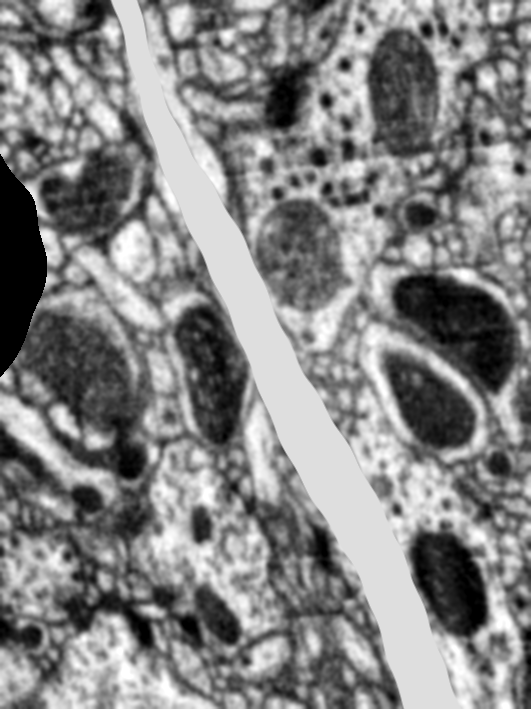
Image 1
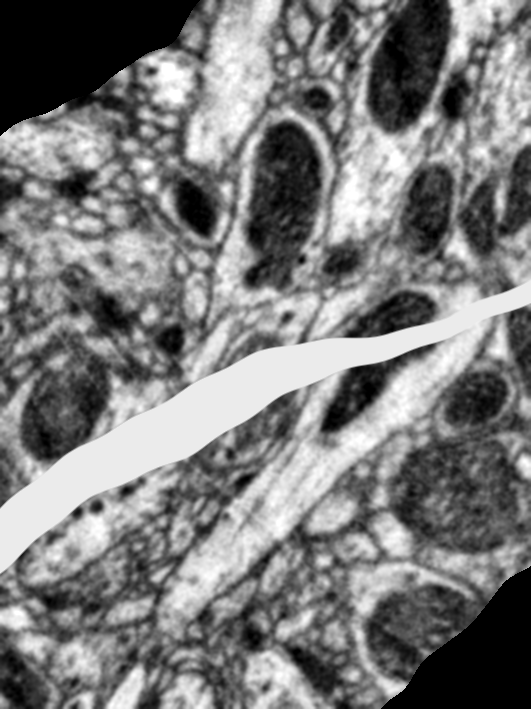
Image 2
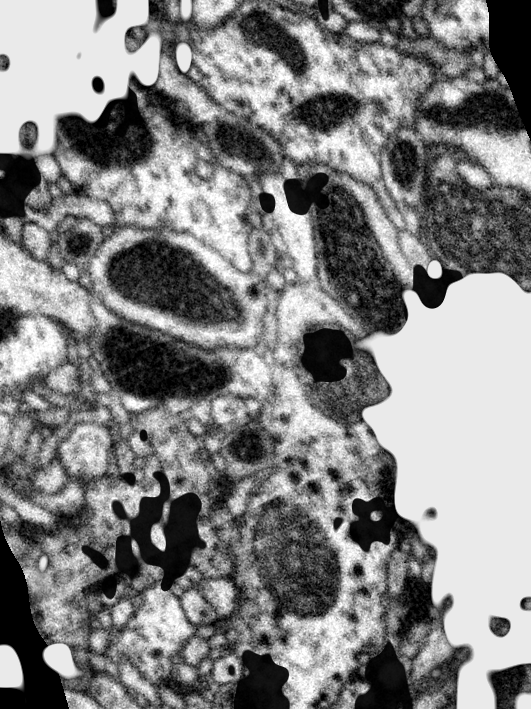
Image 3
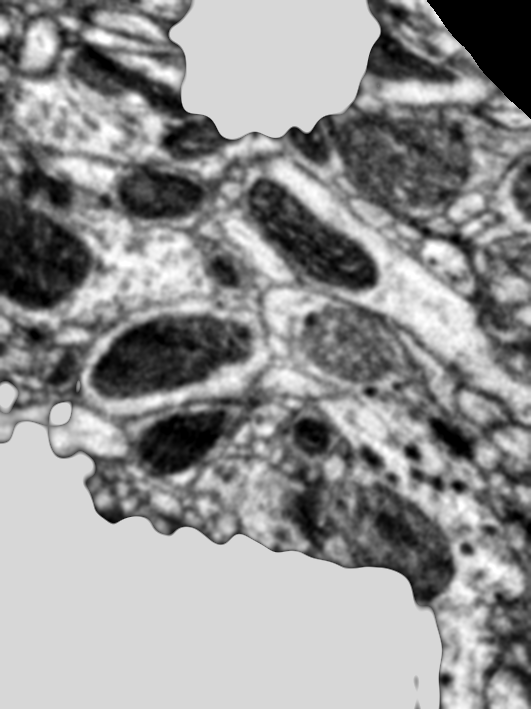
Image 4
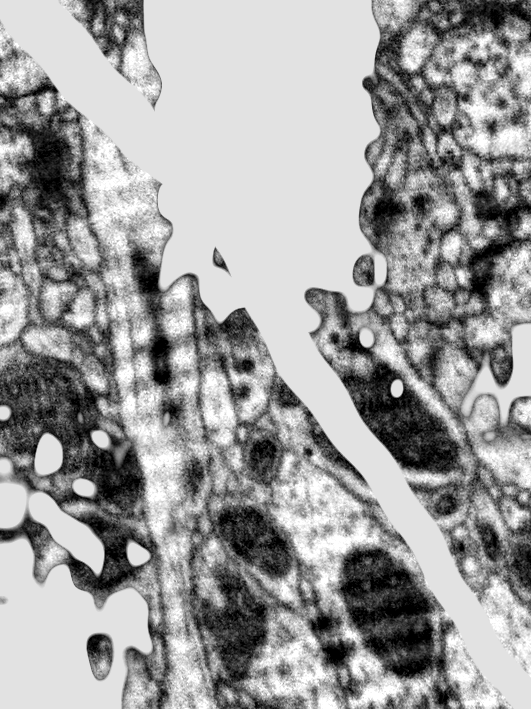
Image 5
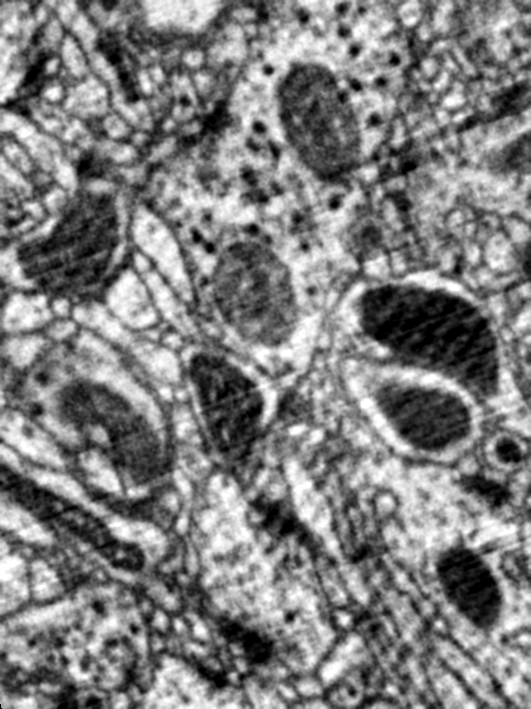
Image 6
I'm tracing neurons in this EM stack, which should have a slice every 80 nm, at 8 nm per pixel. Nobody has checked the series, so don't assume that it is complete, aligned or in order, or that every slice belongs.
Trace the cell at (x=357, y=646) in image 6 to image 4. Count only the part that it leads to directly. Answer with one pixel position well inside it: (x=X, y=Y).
(x=42, y=38)

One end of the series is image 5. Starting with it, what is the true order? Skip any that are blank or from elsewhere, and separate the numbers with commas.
5, 2, 4, 3, 1, 6

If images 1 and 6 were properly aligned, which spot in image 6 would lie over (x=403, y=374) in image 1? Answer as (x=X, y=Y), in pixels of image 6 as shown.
(x=385, y=391)

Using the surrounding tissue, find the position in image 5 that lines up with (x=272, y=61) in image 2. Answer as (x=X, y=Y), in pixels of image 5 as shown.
(x=512, y=483)

